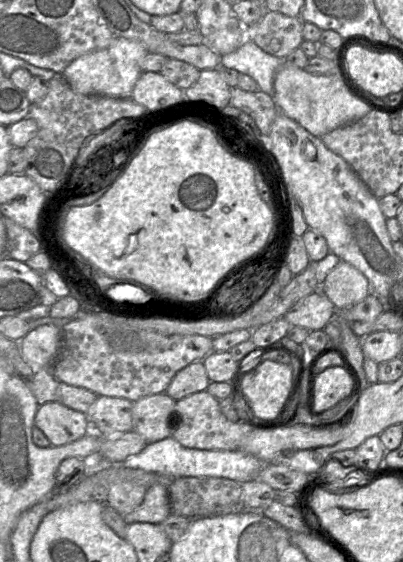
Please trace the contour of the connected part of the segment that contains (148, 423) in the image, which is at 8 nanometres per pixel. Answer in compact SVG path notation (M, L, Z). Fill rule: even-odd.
M165 392L144 396L133 402L133 431L148 444L171 436L175 404L176 400Z

